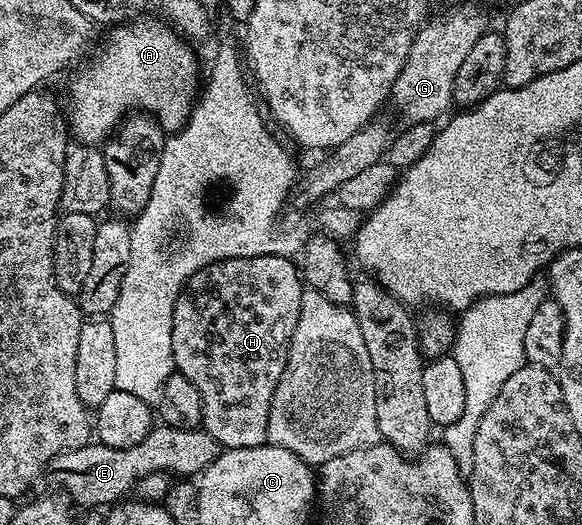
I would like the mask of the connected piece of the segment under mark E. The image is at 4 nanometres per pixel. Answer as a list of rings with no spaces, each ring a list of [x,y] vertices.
[[[161,423],[134,447],[113,449],[108,445],[88,443],[80,449],[58,453],[49,466],[49,477],[51,473],[51,481],[55,484],[52,486],[65,491],[76,506],[111,507],[122,502],[136,483],[151,474],[172,473],[177,477],[202,474],[220,452],[221,447],[202,428],[171,428]]]

